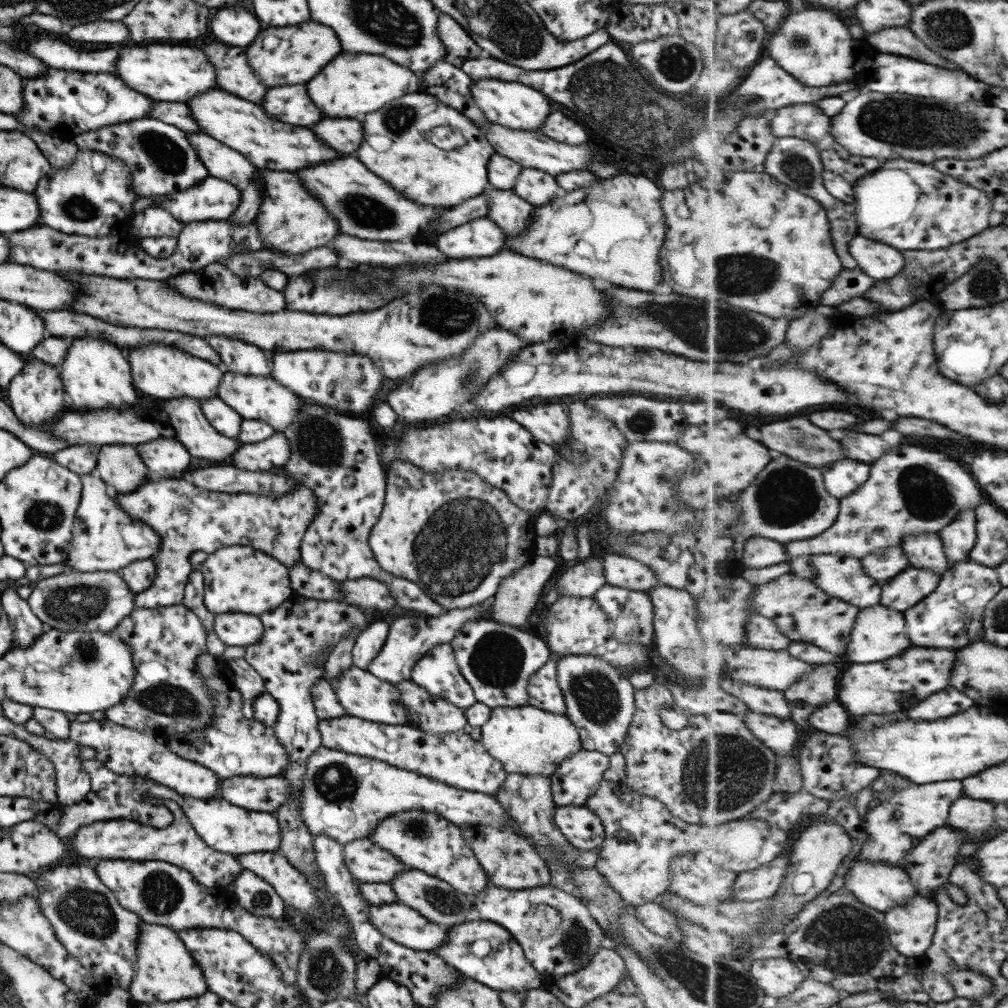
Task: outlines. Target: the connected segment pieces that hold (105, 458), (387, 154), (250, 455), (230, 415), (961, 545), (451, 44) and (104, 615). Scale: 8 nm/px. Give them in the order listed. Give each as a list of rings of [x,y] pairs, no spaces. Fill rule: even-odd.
[[[102,445],[98,452],[96,470],[113,492],[134,492],[148,482],[147,466],[138,456],[135,445]]]
[[[408,94],[400,100],[392,100],[392,104],[386,104],[378,112],[364,116],[364,142],[358,150],[358,160],[366,164],[368,170],[378,174],[380,178],[388,180],[396,191],[402,192],[406,198],[414,202],[442,202],[442,206],[454,206],[464,200],[484,193],[489,186],[488,163],[494,152],[492,144],[482,134],[477,124],[463,112],[440,102],[434,95]],[[437,126],[450,126],[454,130],[460,130],[466,143],[454,150],[442,150],[426,140],[426,134]]]
[[[275,432],[266,440],[254,444],[241,444],[229,463],[250,471],[270,471],[284,467],[290,456],[290,441],[284,433]]]
[[[219,397],[202,400],[201,411],[220,434],[237,439],[243,418]]]
[[[965,511],[940,533],[953,563],[972,560],[970,554],[978,540],[977,524],[977,512]]]
[[[440,12],[438,19],[437,33],[450,58],[458,56],[466,60],[480,58],[482,49],[452,16]]]
[[[70,570],[50,578],[27,583],[32,586],[32,593],[27,599],[32,612],[52,629],[80,632],[96,630],[105,633],[113,632],[116,626],[127,616],[130,616],[132,610],[137,607],[134,604],[135,593],[131,591],[131,588],[117,571],[80,572]]]

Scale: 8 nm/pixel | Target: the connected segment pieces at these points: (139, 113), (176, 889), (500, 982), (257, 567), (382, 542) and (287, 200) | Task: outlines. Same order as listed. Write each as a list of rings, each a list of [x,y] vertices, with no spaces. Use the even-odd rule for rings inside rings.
[[[48,68],[42,76],[24,78],[24,108],[16,119],[24,127],[36,127],[65,140],[100,127],[148,118],[155,100],[126,86],[120,77],[104,72],[74,72]]]
[[[104,859],[95,868],[99,879],[114,893],[118,904],[134,912],[143,922],[160,924],[174,932],[196,929],[226,929],[240,933],[252,946],[272,957],[274,965],[287,984],[296,984],[300,952],[304,941],[299,931],[286,918],[259,917],[242,908],[233,899],[216,896],[215,889],[200,884],[192,873],[164,861]]]
[[[476,917],[475,920],[462,922],[456,926],[448,927],[448,940],[440,946],[434,948],[432,953],[436,953],[450,965],[456,967],[460,972],[464,973],[468,979],[478,982],[483,986],[493,988],[494,990],[532,990],[547,987],[552,982],[542,973],[539,973],[525,957],[522,946],[508,932],[506,928],[501,927],[490,921],[484,921]],[[478,940],[486,940],[490,944],[490,952],[484,957],[478,957],[472,953],[472,944]]]
[[[251,546],[220,548],[207,556],[199,570],[204,578],[204,604],[215,615],[240,612],[259,616],[294,594],[289,569],[273,556]]]
[[[396,459],[396,462],[392,462],[392,470],[386,475],[385,504],[378,522],[370,531],[370,548],[386,572],[412,580],[446,610],[480,605],[483,600],[496,594],[504,578],[537,557],[537,532],[530,512],[517,508],[504,490],[493,487],[475,472],[444,469],[430,473],[410,461]]]
[[[255,172],[252,178],[262,178],[264,182],[264,200],[260,204],[260,212],[256,222],[260,232],[259,239],[267,247],[266,250],[284,252],[289,256],[297,256],[309,252],[312,248],[328,245],[341,234],[336,220],[328,214],[324,205],[304,188],[300,178],[292,172]]]

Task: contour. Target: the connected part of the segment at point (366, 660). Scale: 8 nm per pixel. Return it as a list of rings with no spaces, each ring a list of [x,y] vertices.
[[[377,621],[369,624],[362,633],[358,634],[352,647],[353,665],[366,670],[372,659],[378,655],[388,638],[390,624]]]

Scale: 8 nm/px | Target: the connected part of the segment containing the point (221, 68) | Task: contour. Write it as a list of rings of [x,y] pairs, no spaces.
[[[204,44],[202,50],[216,66],[216,81],[219,88],[232,92],[234,96],[259,104],[269,89],[260,77],[254,74],[246,60],[245,47],[230,47],[222,44]]]

